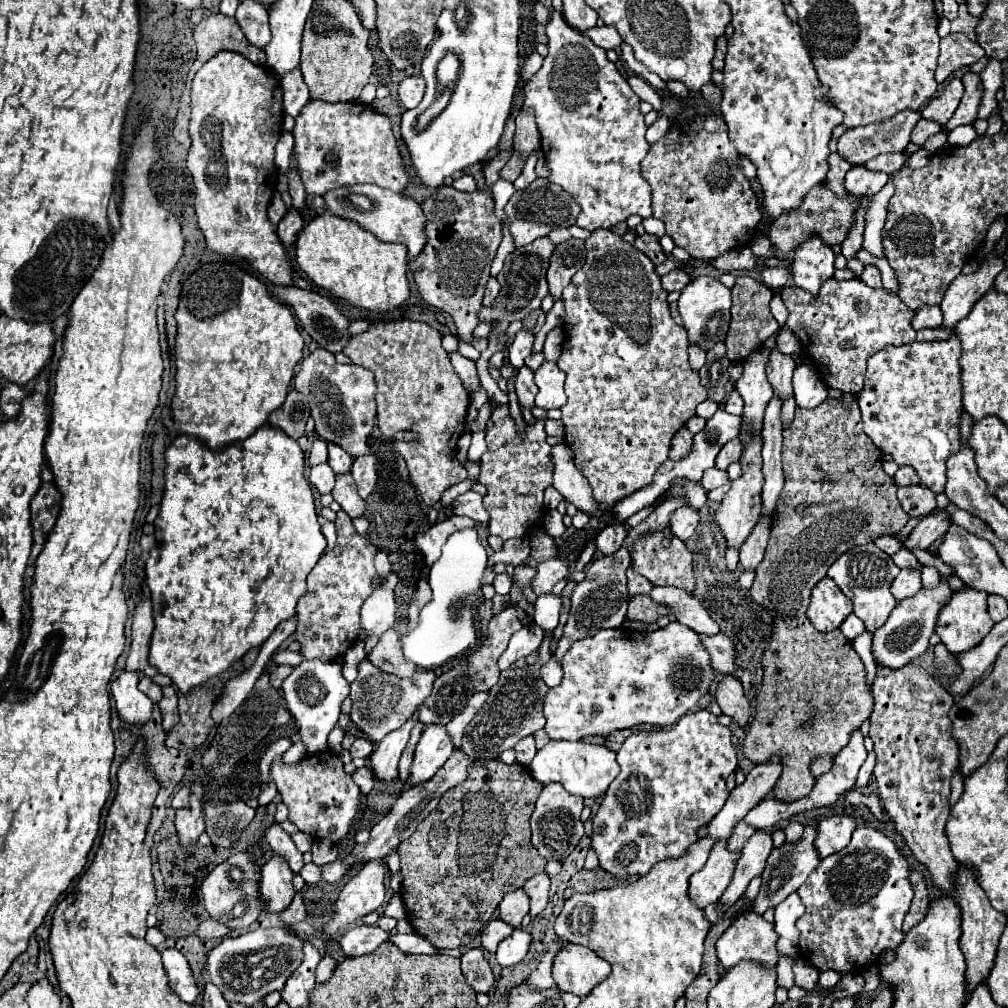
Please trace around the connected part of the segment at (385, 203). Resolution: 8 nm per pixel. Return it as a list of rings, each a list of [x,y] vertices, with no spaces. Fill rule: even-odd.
[[[351,185],[351,187],[339,187],[333,191],[327,191],[325,195],[325,207],[329,211],[333,211],[335,215],[343,215],[345,219],[351,219],[355,223],[359,223],[363,229],[371,231],[377,239],[381,241],[391,241],[391,243],[403,243],[407,247],[407,259],[415,259],[425,243],[427,243],[427,235],[425,235],[425,215],[421,211],[421,205],[417,201],[413,201],[411,197],[403,195],[403,193],[393,193],[389,189],[383,187],[375,187],[375,185]],[[351,195],[365,195],[369,197],[375,205],[369,211],[363,211],[359,207],[355,207],[351,203]]]

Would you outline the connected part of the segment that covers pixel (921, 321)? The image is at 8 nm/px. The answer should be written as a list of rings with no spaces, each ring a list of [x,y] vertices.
[[[927,305],[927,307],[919,307],[919,311],[915,311],[915,317],[911,321],[913,329],[925,329],[925,327],[939,327],[943,323],[943,313],[939,305]]]

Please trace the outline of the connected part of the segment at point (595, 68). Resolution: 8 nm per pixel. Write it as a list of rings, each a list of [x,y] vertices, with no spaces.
[[[553,11],[545,33],[549,37],[549,55],[545,57],[543,67],[525,83],[523,105],[535,111],[543,153],[551,167],[549,181],[561,185],[581,205],[577,225],[583,229],[609,229],[611,225],[625,221],[629,215],[651,217],[651,187],[639,169],[639,163],[649,151],[639,97],[621,77],[615,63],[605,57],[605,49],[597,47],[583,33],[571,29],[559,11]]]

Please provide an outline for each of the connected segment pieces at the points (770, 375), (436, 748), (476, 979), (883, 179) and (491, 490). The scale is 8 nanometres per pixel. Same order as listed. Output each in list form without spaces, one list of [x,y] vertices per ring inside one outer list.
[[[777,349],[771,351],[769,365],[767,365],[767,379],[773,387],[773,393],[779,395],[781,401],[793,397],[793,387],[791,387],[791,377],[793,377],[795,361],[789,355],[781,355]]]
[[[427,725],[413,757],[411,775],[407,779],[409,785],[419,785],[425,779],[431,779],[435,771],[451,757],[453,743],[441,725]]]
[[[473,947],[465,955],[461,955],[461,969],[463,969],[467,983],[477,993],[487,993],[491,989],[491,985],[495,983],[491,967],[485,959],[485,953],[479,947]]]
[[[855,165],[849,169],[847,177],[845,177],[845,189],[851,193],[851,195],[857,195],[857,197],[871,197],[875,195],[885,183],[889,181],[889,175],[887,173],[881,173],[881,171],[869,171],[867,167],[863,165]]]
[[[499,405],[491,415],[493,427],[485,431],[487,451],[481,457],[479,483],[487,487],[483,507],[489,513],[489,533],[505,539],[527,537],[531,527],[543,519],[544,491],[552,485],[555,463],[551,459],[551,445],[545,441],[547,433],[543,421],[535,419],[525,431],[517,431],[515,421],[509,415],[509,405]]]

